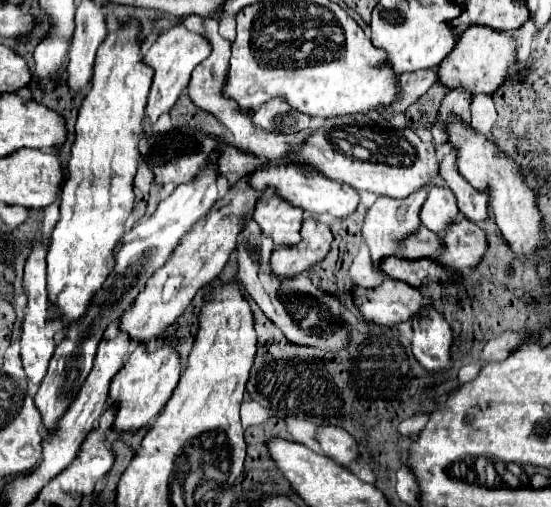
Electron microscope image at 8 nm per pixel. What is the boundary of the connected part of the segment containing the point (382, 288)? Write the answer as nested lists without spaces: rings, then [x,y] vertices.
[[[386,278],[376,288],[354,286],[352,296],[364,320],[378,326],[396,326],[412,320],[424,304],[432,304],[432,300],[422,296],[416,288],[392,278]]]

